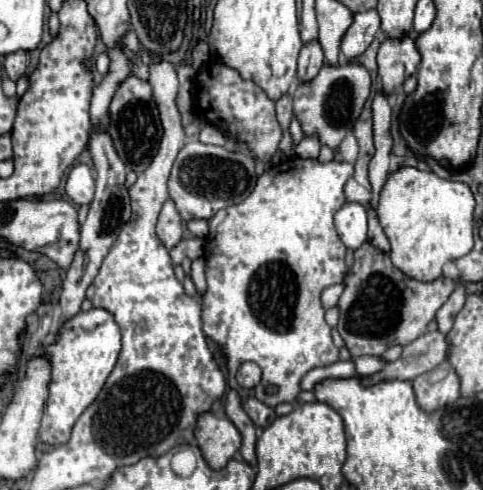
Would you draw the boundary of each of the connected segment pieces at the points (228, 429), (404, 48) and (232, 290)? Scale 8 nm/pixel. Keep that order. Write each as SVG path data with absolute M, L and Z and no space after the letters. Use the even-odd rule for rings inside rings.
M202 413L196 425L196 441L206 459L206 463L220 471L240 449L240 433L226 417L214 417L212 413Z
M410 33L402 37L386 37L378 51L378 73L382 77L382 87L390 93L396 85L402 85L420 63L420 53L416 41Z
M292 157L288 159L290 165L274 165L272 169L264 171L260 177L258 177L258 183L254 187L254 191L240 203L236 205L230 205L226 209L220 209L212 219L210 219L210 233L206 237L206 243L204 243L204 257L206 257L206 281L208 281L208 289L206 289L206 295L204 295L204 303L202 303L202 323L204 323L204 333L206 337L210 337L218 347L220 351L226 355L228 359L228 385L232 389L236 389L240 393L242 399L248 399L248 397L256 397L260 401L264 401L266 405L272 405L276 407L278 403L292 403L300 391L300 379L312 369L312 367L322 367L322 365L330 365L330 363L336 363L340 359L340 353L338 349L334 347L332 343L332 335L330 335L330 327L326 325L324 321L324 307L320 303L320 293L330 287L330 285L336 285L342 281L344 273L346 273L346 265L344 265L344 253L346 253L346 245L340 241L338 233L336 233L336 227L334 227L334 215L336 211L346 203L346 195L344 195L344 185L346 181L352 177L354 173L354 165L346 163L346 161L330 161L330 163L320 163L316 159L300 159L300 157ZM244 361L254 361L260 365L262 369L262 383L258 385L258 389L242 389L236 385L236 371L238 367L244 363ZM268 383L274 383L278 385L278 393L276 395L266 395L262 387L266 387Z

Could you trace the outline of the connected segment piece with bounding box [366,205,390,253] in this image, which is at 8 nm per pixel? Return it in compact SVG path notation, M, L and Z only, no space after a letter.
M366 205L366 211L368 211L368 239L370 239L370 243L376 245L378 249L384 249L384 253L388 253L390 245L388 245L388 239L384 235L384 229L380 227L376 209L370 207L370 205Z

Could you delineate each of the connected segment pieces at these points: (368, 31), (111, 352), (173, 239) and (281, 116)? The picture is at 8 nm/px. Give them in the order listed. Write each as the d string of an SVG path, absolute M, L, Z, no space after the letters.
M376 9L354 13L352 29L348 29L348 33L344 35L342 47L340 47L344 57L348 61L360 57L368 49L368 45L372 43L378 29L380 29L380 15Z
M92 307L90 311L80 311L58 329L56 341L46 345L44 349L50 355L52 365L52 381L48 385L50 395L40 425L40 437L44 443L58 447L68 441L76 419L102 391L110 371L118 361L120 347L122 347L120 329L106 309Z
M168 199L160 211L160 217L158 217L158 225L156 225L156 233L158 233L158 239L162 241L162 245L166 249L172 249L180 243L182 239L182 233L184 233L184 227L182 227L182 219L180 219L180 213L176 211L176 207L172 205L172 199Z
M282 95L278 101L276 101L276 115L278 115L278 123L284 131L288 131L288 125L294 117L292 113L292 97L290 95Z

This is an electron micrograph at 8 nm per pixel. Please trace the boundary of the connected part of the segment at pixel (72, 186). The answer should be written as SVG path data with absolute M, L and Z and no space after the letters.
M76 163L70 173L68 173L68 181L66 181L66 195L76 203L76 205L84 205L90 203L94 197L94 177L92 177L92 169L84 163Z

